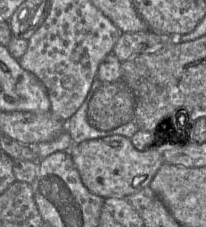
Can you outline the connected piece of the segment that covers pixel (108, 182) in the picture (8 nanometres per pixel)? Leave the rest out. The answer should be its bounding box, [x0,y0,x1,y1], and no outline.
[69,135,164,198]

